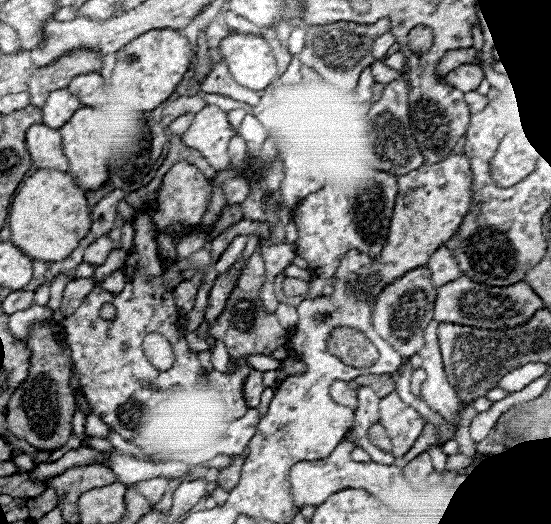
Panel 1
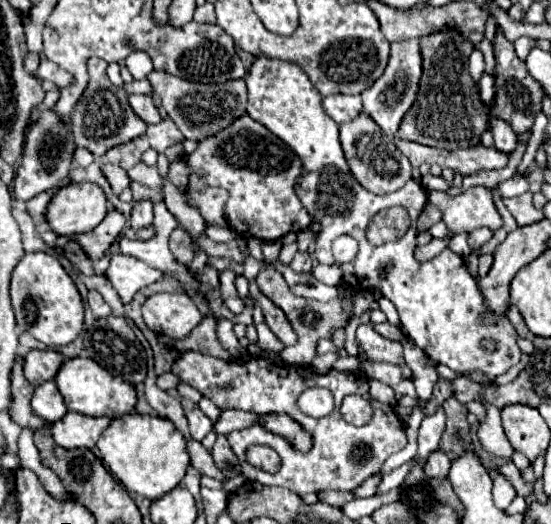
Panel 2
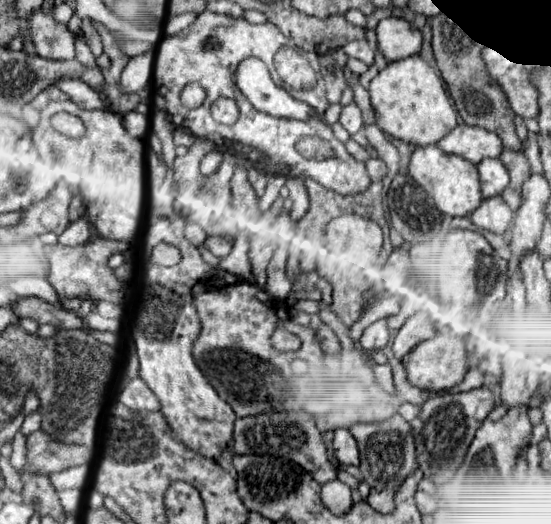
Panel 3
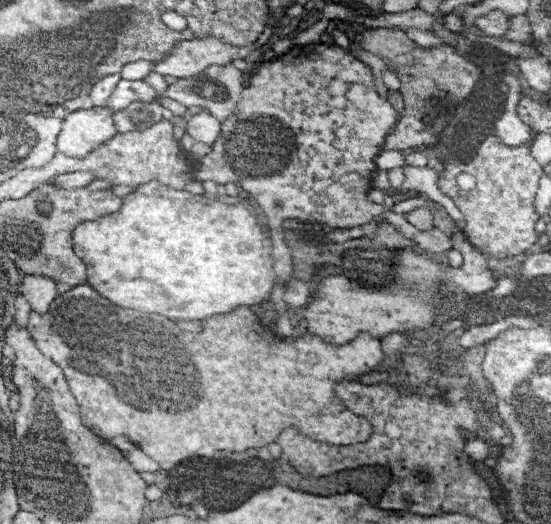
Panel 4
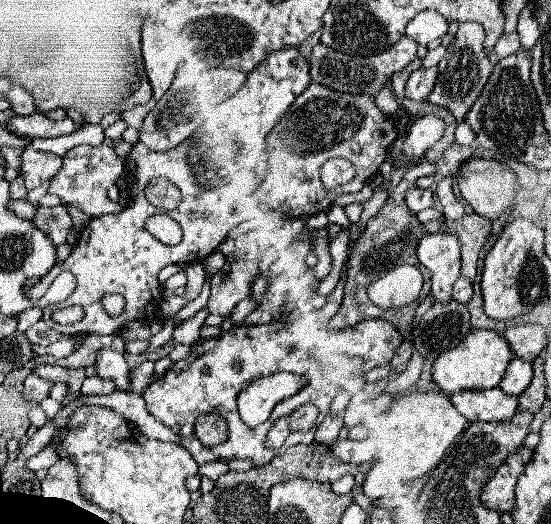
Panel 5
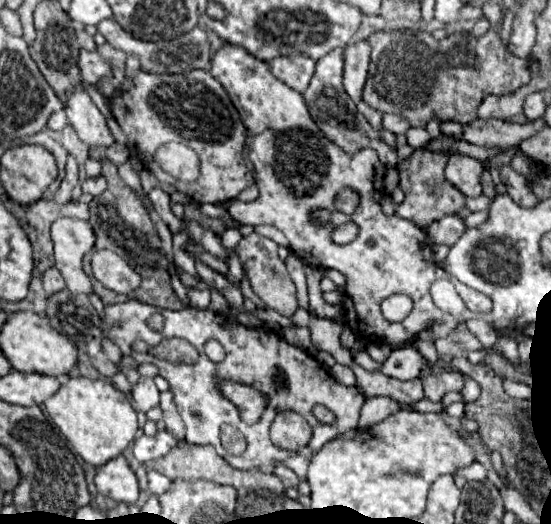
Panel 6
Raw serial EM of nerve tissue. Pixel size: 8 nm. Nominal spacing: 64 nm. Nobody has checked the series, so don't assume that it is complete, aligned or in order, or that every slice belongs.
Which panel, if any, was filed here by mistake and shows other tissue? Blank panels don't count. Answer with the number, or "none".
4

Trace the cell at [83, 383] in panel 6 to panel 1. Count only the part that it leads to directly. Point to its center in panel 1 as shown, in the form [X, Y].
[49, 217]

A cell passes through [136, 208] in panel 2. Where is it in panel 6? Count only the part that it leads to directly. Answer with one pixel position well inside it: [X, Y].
[91, 186]

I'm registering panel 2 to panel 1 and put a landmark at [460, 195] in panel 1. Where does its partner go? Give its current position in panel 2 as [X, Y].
[287, 66]

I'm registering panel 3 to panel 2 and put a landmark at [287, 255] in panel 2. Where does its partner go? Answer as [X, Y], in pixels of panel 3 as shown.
[229, 265]

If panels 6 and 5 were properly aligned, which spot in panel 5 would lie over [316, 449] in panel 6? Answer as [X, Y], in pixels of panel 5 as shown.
[186, 445]

